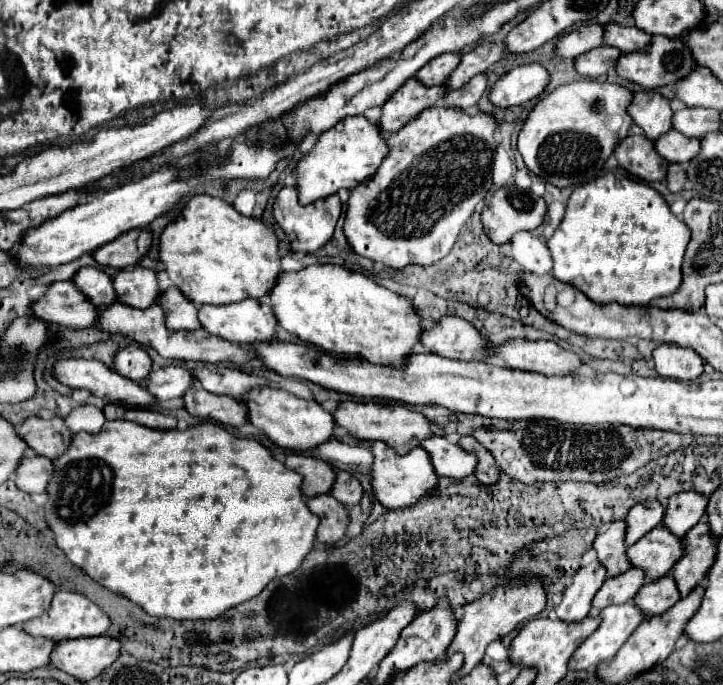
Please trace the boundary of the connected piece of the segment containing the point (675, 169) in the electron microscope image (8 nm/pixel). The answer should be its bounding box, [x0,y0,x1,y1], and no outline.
[666,163,686,193]

